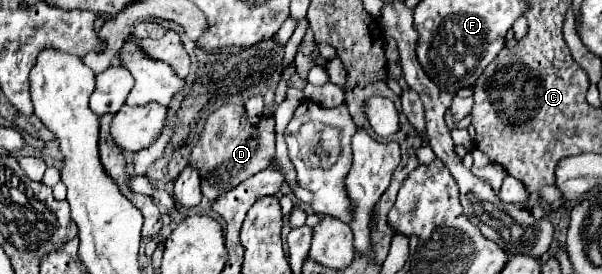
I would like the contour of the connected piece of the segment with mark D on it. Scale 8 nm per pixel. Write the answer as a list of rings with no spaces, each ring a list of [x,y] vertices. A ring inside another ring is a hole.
[[[224,105],[216,109],[208,121],[200,139],[192,151],[190,163],[200,169],[204,195],[214,201],[218,195],[234,189],[238,183],[246,181],[254,173],[270,167],[274,157],[274,121],[266,117],[248,117],[240,105]]]

